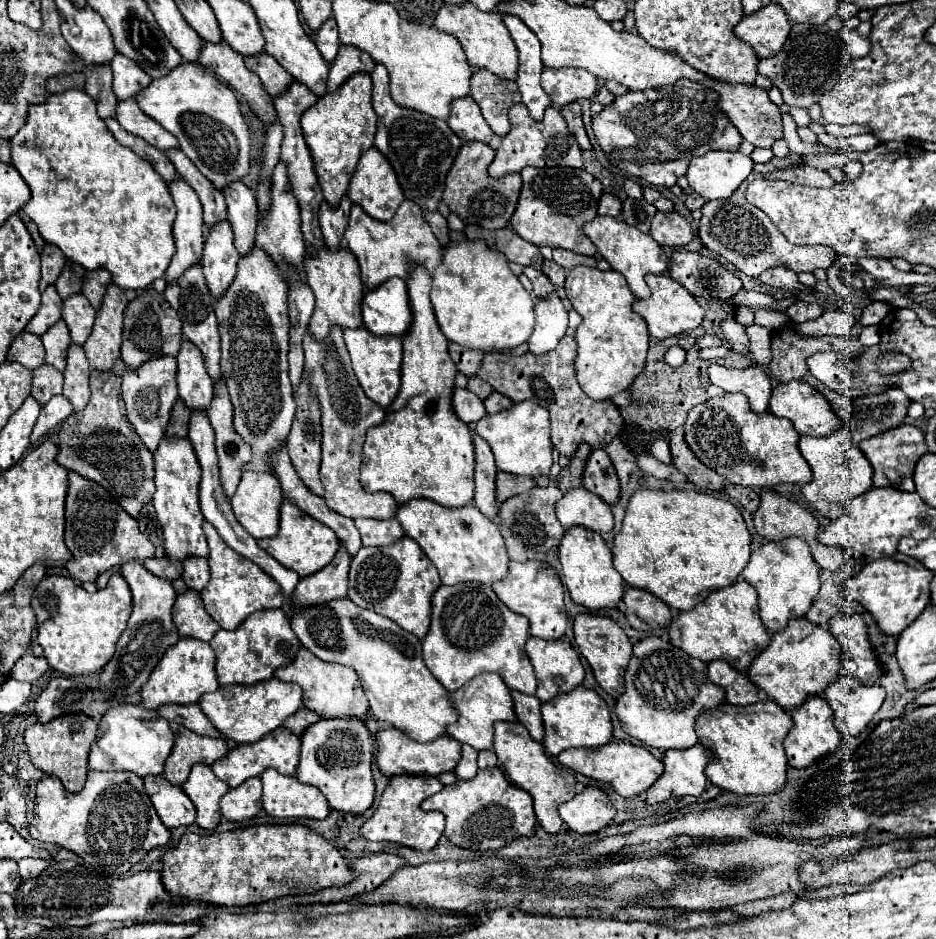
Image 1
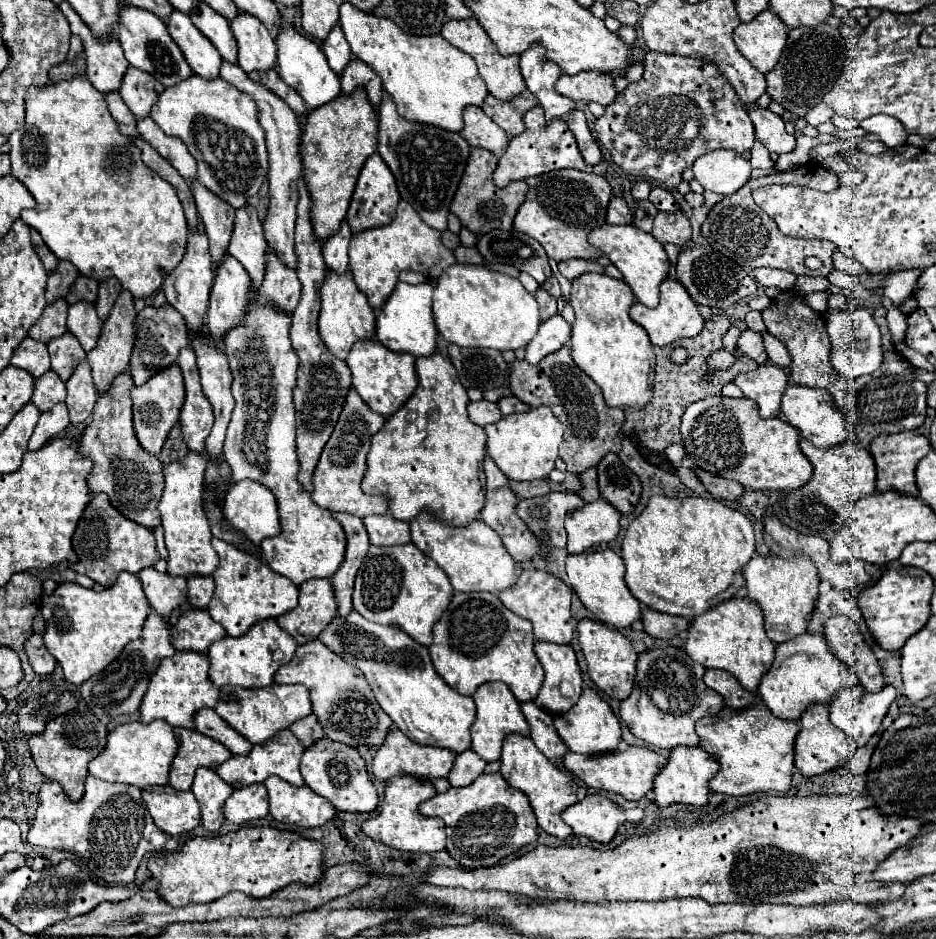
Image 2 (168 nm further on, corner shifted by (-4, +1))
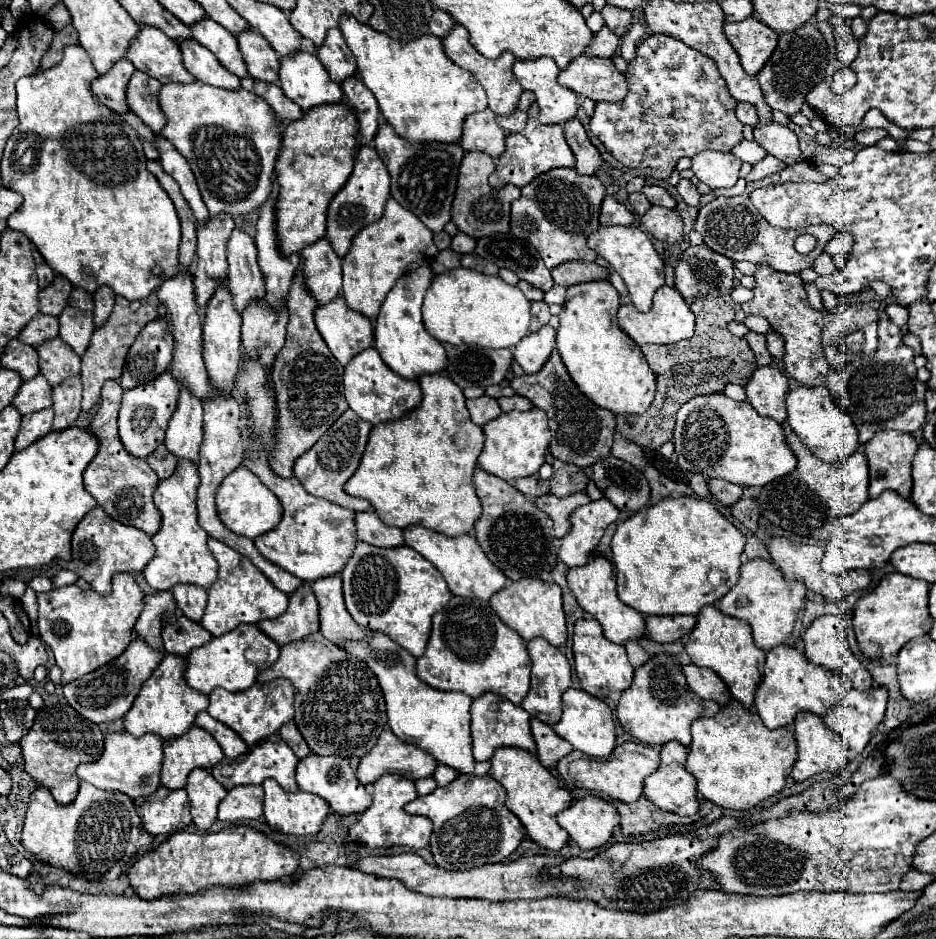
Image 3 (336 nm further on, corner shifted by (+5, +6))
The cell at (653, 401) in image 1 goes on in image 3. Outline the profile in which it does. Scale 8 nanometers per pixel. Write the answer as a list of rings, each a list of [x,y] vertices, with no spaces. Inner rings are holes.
[[[698,297],[690,305],[696,315],[696,333],[688,341],[674,345],[644,345],[642,353],[656,375],[656,397],[650,409],[642,415],[616,415],[616,431],[628,441],[646,447],[658,449],[674,435],[676,411],[692,397],[722,393],[728,383],[746,387],[750,375],[754,373],[756,357],[744,337],[736,337],[728,331],[728,323],[734,321],[734,307],[728,305],[722,297]]]

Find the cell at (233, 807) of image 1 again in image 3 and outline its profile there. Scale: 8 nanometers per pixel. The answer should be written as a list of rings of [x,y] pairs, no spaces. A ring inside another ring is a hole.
[[[242,785],[228,791],[226,799],[218,807],[220,821],[246,821],[262,815],[264,791],[260,785]]]

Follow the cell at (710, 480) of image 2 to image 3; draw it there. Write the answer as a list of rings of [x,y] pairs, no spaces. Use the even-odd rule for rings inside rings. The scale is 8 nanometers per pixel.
[[[710,479],[708,481],[712,495],[722,503],[732,507],[740,497],[742,497],[742,485],[734,485],[734,483],[726,483],[722,479]]]

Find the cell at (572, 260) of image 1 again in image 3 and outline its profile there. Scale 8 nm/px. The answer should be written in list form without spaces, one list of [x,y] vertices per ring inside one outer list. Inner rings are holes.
[[[570,261],[570,263],[562,263],[558,267],[552,269],[552,277],[558,285],[562,287],[572,287],[578,283],[586,283],[586,281],[596,281],[596,279],[608,279],[610,273],[608,269],[596,265],[596,263],[582,263],[582,261]]]

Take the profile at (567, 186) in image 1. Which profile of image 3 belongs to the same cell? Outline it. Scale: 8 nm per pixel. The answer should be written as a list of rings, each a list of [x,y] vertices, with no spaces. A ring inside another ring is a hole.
[[[562,167],[550,169],[522,187],[520,199],[512,201],[510,231],[518,239],[530,241],[548,269],[566,261],[594,261],[596,253],[588,249],[586,237],[600,227],[598,215],[604,197],[604,185],[598,177],[582,177],[574,169]]]

